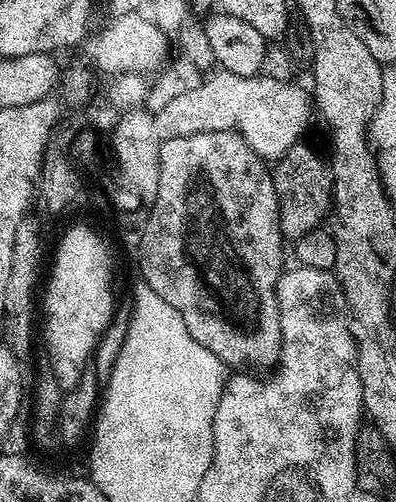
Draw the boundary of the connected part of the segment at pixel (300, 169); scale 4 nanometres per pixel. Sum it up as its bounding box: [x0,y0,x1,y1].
[271,141,332,243]

